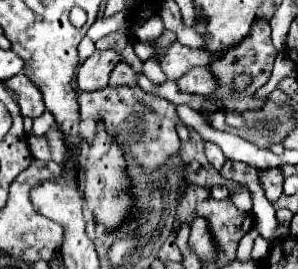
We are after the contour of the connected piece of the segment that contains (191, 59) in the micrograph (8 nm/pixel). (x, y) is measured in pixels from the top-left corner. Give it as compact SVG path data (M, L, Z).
M175 42L167 48L167 54L161 58L161 68L163 68L167 80L179 80L193 66L209 64L218 59L222 53L209 54L207 50L191 50L191 48L181 46L179 42Z

